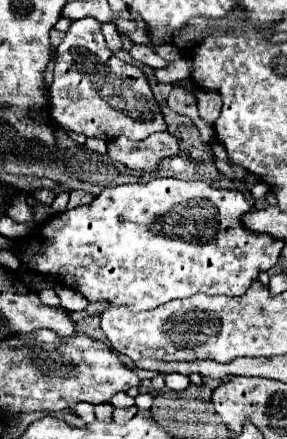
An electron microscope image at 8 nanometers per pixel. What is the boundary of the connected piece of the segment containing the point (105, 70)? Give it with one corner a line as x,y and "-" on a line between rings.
87,16
69,26
57,48
53,84
49,86
51,118
65,130
93,138
127,136
129,140
143,140
149,134
167,130
153,92
147,88
147,76
111,54
105,46
101,22

